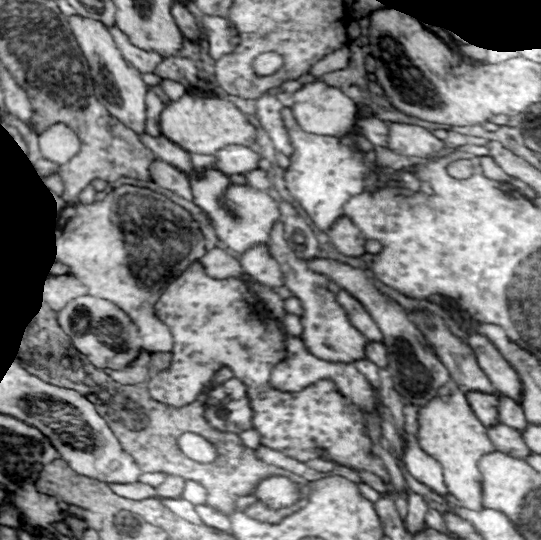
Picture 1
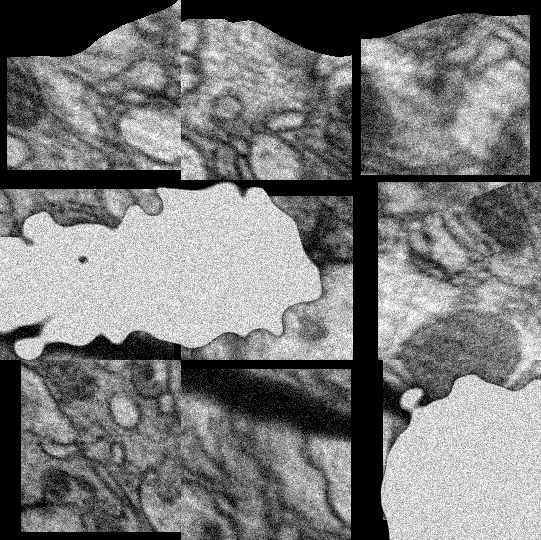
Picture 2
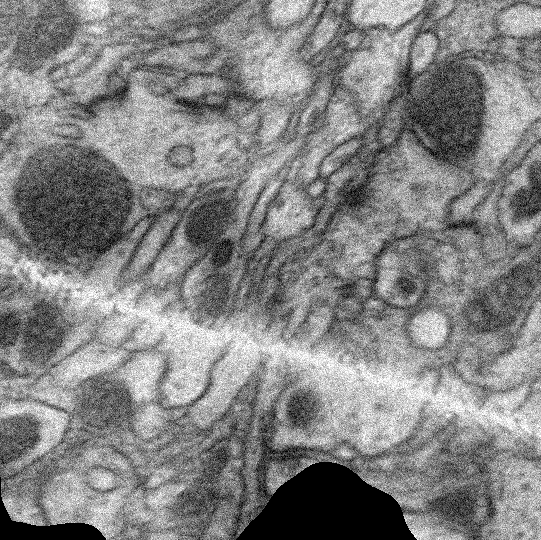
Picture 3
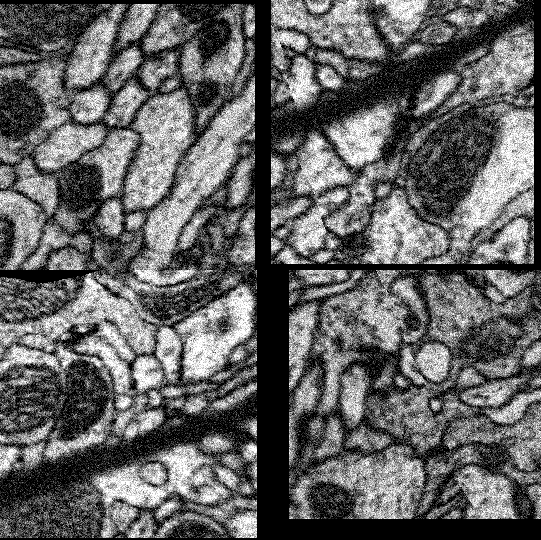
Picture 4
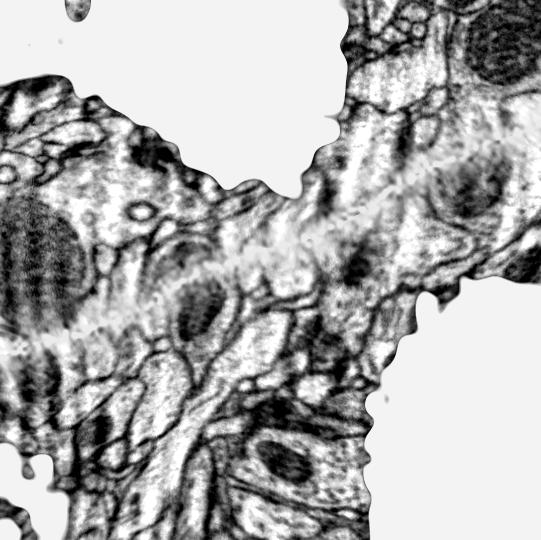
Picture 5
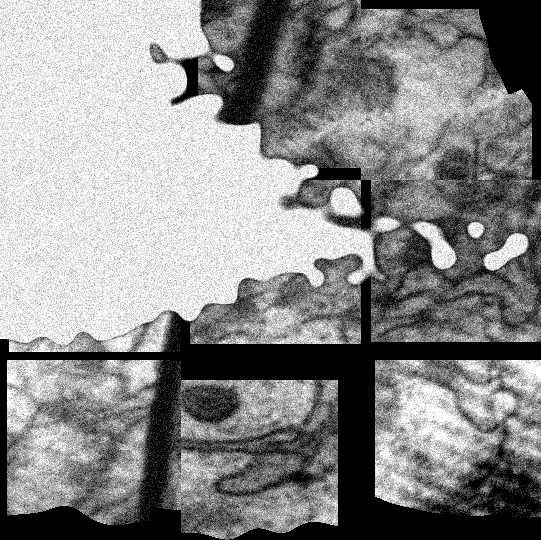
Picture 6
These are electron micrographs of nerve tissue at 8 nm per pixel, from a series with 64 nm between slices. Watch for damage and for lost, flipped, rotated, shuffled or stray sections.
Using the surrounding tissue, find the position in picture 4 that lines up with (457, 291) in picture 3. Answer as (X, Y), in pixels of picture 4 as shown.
(454, 329)

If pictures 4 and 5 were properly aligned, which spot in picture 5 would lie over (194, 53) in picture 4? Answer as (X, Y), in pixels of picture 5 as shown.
(183, 315)

